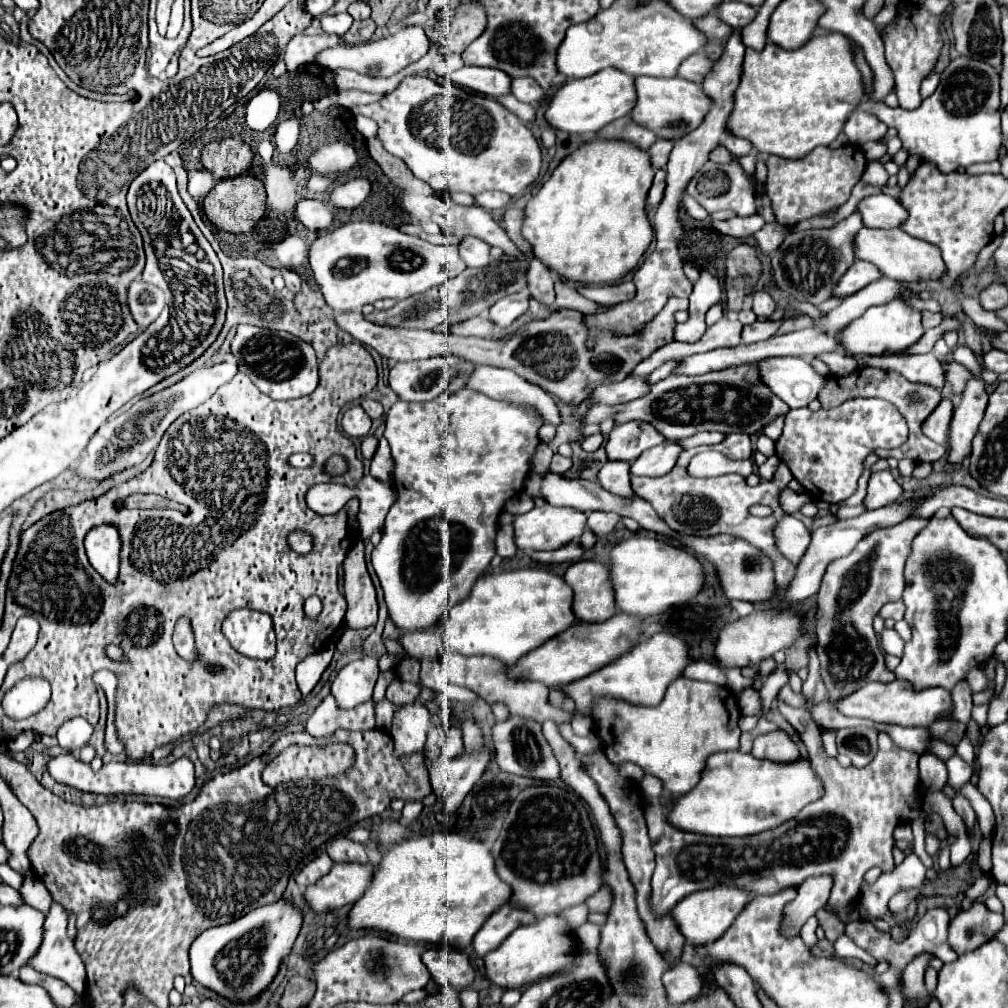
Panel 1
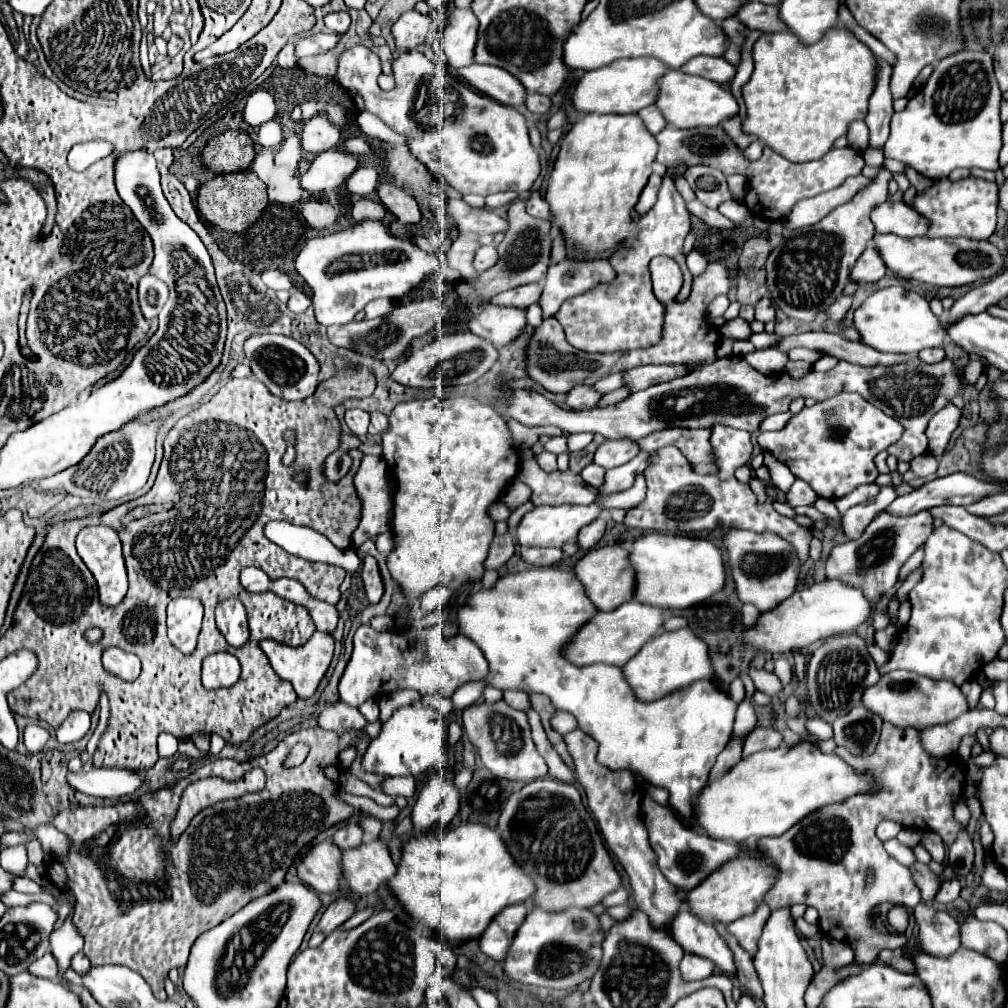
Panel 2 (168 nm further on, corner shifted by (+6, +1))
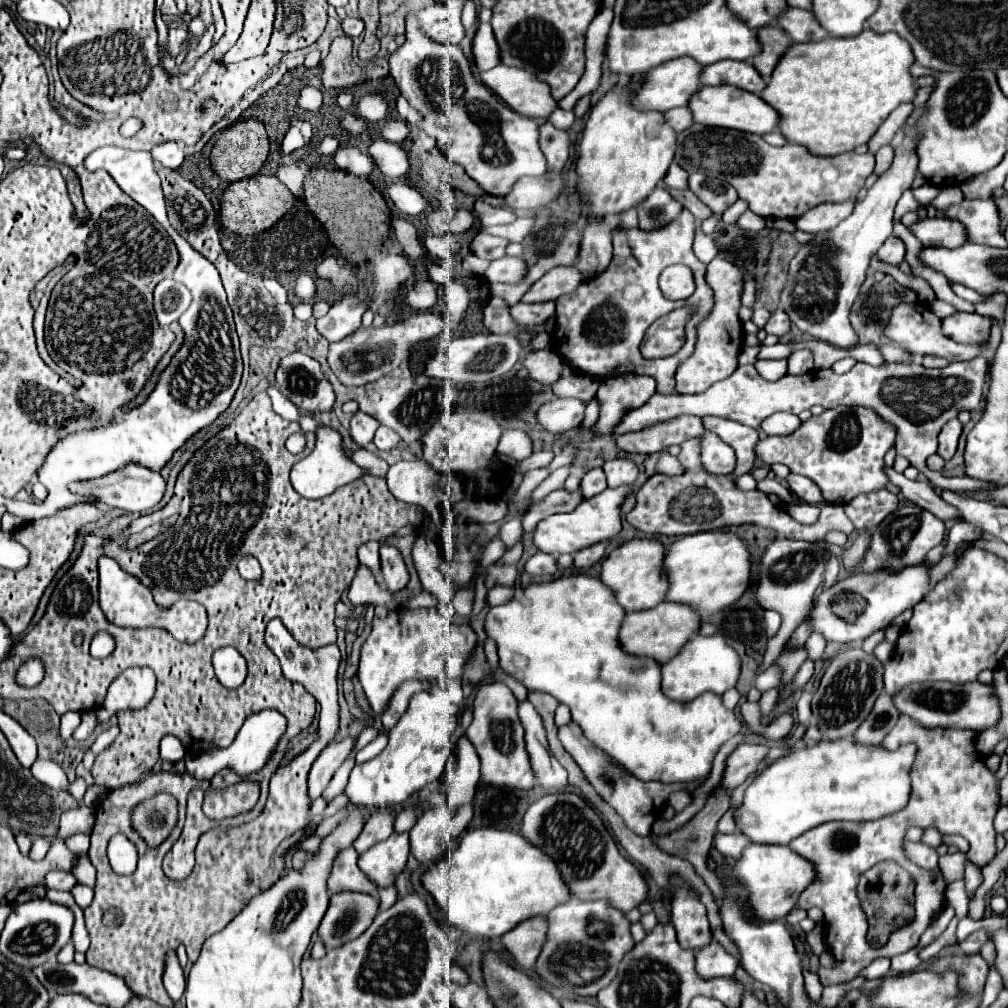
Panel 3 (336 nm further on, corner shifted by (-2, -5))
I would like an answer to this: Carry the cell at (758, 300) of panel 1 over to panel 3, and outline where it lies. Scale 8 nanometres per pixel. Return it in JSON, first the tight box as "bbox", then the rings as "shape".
{"bbox":[765,309,791,339],"shape":[[[777,309],[777,311],[771,315],[771,319],[767,321],[767,325],[765,325],[765,331],[767,331],[769,335],[777,335],[779,339],[781,339],[783,335],[787,335],[789,329],[791,329],[791,321],[789,321],[789,315],[787,315],[783,309]]]}

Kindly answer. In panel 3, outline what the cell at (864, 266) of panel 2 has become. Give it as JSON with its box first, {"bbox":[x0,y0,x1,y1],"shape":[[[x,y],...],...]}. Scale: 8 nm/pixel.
{"bbox":[877,235,905,265],"shape":[[[891,235],[891,237],[881,245],[881,249],[879,249],[877,253],[879,253],[879,257],[881,257],[883,261],[893,263],[893,265],[899,265],[899,263],[905,259],[905,243],[903,243],[899,237]]]}

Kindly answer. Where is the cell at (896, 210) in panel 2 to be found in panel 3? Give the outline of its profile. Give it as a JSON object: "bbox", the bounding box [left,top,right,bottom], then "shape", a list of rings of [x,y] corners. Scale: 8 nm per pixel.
{"bbox":[911,217,967,247],"shape":[[[933,217],[933,219],[921,219],[911,227],[913,235],[925,245],[925,247],[961,247],[967,243],[967,231],[965,225],[957,219],[947,217]]]}

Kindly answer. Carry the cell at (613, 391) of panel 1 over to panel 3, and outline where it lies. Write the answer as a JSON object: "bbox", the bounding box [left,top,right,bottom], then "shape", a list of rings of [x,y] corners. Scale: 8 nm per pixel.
{"bbox":[537,399,585,435],"shape":[[[553,399],[539,407],[537,421],[545,431],[553,435],[563,435],[583,421],[583,413],[585,403],[581,403],[579,399]]]}

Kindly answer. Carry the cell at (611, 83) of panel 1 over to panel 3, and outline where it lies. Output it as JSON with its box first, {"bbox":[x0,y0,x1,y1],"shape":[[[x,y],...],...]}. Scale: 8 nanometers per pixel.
{"bbox":[633,57,703,113],"shape":[[[679,57],[655,67],[643,75],[645,83],[637,91],[633,105],[661,113],[687,105],[695,91],[703,87],[701,67],[701,63],[689,57]]]}

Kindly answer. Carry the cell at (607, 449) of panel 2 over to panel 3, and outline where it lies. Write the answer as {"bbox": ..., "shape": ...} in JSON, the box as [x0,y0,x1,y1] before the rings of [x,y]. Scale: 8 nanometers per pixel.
{"bbox":[603,459,637,487],"shape":[[[611,459],[603,465],[603,471],[607,475],[609,487],[621,487],[635,483],[637,479],[637,465],[629,459]]]}

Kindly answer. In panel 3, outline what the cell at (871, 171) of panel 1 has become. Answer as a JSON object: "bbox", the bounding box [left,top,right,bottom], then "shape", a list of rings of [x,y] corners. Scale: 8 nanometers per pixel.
{"bbox":[795,199,855,233],"shape":[[[849,199],[845,203],[821,203],[821,205],[809,209],[803,217],[799,217],[795,221],[795,225],[807,233],[829,231],[829,229],[837,227],[837,223],[843,221],[853,211],[853,205],[855,205],[853,199]]]}

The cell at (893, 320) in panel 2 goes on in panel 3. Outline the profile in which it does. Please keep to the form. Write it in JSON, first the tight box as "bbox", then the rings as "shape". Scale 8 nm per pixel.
{"bbox":[885,303,985,361],"shape":[[[901,303],[893,309],[889,325],[885,327],[885,335],[895,341],[895,343],[903,343],[913,355],[939,355],[945,357],[947,361],[969,361],[975,359],[977,355],[981,355],[985,343],[957,343],[951,339],[945,339],[945,335],[941,335],[941,321],[929,311],[927,305],[923,303]]]}

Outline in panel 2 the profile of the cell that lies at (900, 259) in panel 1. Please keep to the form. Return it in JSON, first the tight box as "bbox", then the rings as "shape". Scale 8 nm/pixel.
{"bbox":[871,233,1003,287],"shape":[[[877,233],[871,245],[879,251],[885,267],[899,279],[915,279],[935,287],[959,287],[977,279],[993,277],[1003,269],[1003,259],[989,241],[973,239],[927,239],[927,237],[899,237],[893,233]]]}

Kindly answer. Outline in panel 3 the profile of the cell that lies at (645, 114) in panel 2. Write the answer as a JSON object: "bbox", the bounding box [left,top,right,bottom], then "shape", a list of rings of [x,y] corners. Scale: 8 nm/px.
{"bbox":[665,107,693,133],"shape":[[[689,107],[669,109],[669,111],[665,111],[665,119],[677,133],[681,133],[681,131],[685,131],[685,129],[689,129],[693,125],[693,115],[691,115]]]}

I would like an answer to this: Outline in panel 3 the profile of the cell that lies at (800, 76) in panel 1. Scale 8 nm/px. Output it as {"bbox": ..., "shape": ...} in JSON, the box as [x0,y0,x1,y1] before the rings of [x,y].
{"bbox":[761,29,917,157],"shape":[[[865,29],[861,31],[859,35],[855,37],[827,37],[823,41],[817,41],[817,43],[795,43],[793,47],[789,47],[789,51],[781,57],[779,65],[775,67],[773,75],[771,75],[771,81],[769,85],[763,89],[761,97],[773,105],[777,111],[781,111],[781,133],[791,141],[791,143],[801,143],[805,145],[811,153],[815,155],[823,155],[823,157],[833,157],[833,155],[841,155],[841,153],[847,153],[847,151],[853,151],[857,145],[865,145],[873,135],[875,131],[879,129],[879,125],[889,117],[889,113],[893,109],[897,109],[901,103],[913,103],[915,95],[917,95],[917,85],[915,85],[915,79],[911,75],[911,65],[915,63],[915,57],[913,57],[913,51],[909,47],[909,43],[905,39],[901,39],[897,33],[875,33],[871,29]]]}

